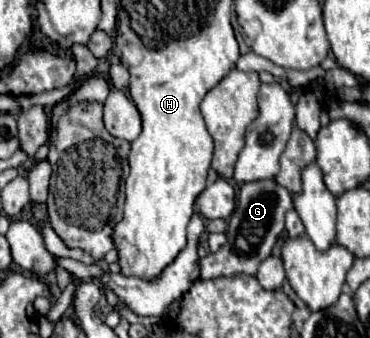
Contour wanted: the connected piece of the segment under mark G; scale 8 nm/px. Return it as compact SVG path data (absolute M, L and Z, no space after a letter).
M275 179L245 183L239 191L235 213L229 219L227 227L227 243L217 251L209 253L201 259L201 277L199 279L215 279L215 277L235 277L235 275L255 275L259 265L271 255L271 249L281 235L285 225L285 213L293 207L293 199L287 189L279 187Z

